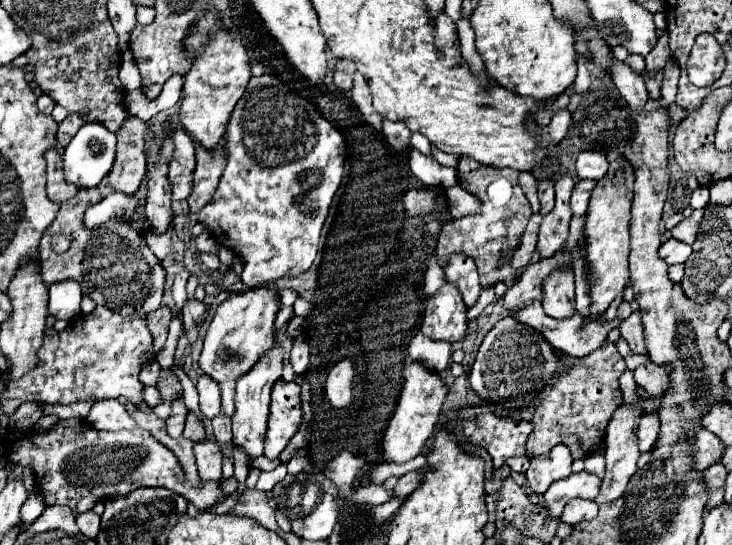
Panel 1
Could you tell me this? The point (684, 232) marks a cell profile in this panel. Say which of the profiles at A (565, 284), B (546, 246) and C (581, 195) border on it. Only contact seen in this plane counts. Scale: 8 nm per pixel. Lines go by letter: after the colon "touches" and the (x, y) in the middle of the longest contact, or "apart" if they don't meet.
A: apart
B: apart
C: apart

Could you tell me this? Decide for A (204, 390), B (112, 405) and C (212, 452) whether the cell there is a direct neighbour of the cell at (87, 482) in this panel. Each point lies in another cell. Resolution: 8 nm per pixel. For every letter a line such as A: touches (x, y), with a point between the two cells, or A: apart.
A: apart
B: touches (107, 430)
C: touches (209, 481)

